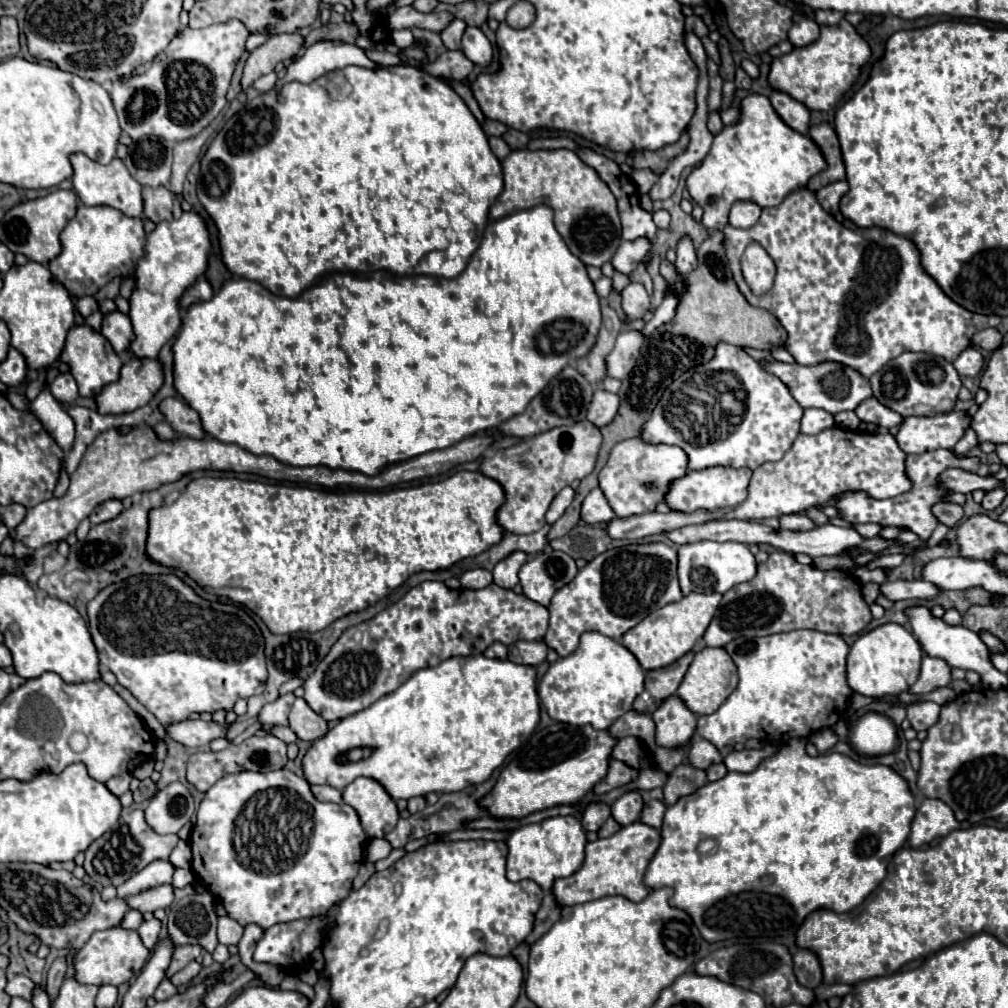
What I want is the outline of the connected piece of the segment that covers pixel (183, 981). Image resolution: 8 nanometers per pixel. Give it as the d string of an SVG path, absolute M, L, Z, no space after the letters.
M191 961L187 967L183 967L181 971L177 971L175 975L171 975L169 981L173 985L177 985L177 987L185 987L185 985L189 985L199 975L199 971L201 971L201 965L197 961Z

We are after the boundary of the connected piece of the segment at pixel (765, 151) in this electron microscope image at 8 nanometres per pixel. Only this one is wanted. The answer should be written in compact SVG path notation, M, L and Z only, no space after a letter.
M749 95L741 103L741 119L735 125L727 125L721 133L715 135L711 151L703 159L703 165L693 169L693 173L687 177L687 189L693 197L693 201L703 207L703 219L701 225L705 229L717 229L721 231L727 223L727 215L731 205L737 199L747 199L757 203L759 207L775 207L779 205L787 193L793 189L801 189L807 185L807 181L821 173L825 169L825 157L821 149L815 145L815 141L807 135L797 133L791 129L771 107L771 101L765 95Z

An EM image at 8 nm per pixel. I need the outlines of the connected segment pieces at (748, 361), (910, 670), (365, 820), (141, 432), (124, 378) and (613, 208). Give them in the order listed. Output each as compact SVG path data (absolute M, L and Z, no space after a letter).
M721 343L713 361L699 365L673 381L657 409L643 425L643 439L679 445L689 455L689 469L717 465L757 469L767 461L779 461L799 435L803 407L793 399L787 385L765 371L743 347Z
M899 623L879 625L873 631L863 633L851 645L851 651L847 655L849 687L867 697L885 697L909 691L919 677L921 657L923 657L921 645L909 629L905 629Z
M357 777L353 783L349 783L345 789L343 789L343 803L351 805L357 813L359 813L359 819L361 819L361 825L365 829L365 833L369 837L385 837L389 831L393 831L393 827L397 825L397 819L399 819L399 811L397 811L397 805L395 801L391 799L391 795L385 791L385 787L371 779L371 777Z
M137 425L127 435L119 435L117 429L109 429L109 431L101 433L101 437L97 437L93 441L93 445L89 445L89 449L85 451L79 467L69 477L71 483L69 483L69 489L65 491L65 495L45 499L39 505L31 507L27 511L27 517L21 521L21 525L17 525L15 533L17 533L17 539L23 541L29 549L39 549L47 543L63 541L75 531L75 527L83 519L87 519L91 515L91 511L99 503L103 503L107 499L125 499L125 497L131 497L133 493L159 489L161 485L175 483L183 475L199 471L199 469L201 471L215 469L215 471L255 473L255 475L263 475L269 479L277 479L277 481L293 481L293 483L297 481L297 483L321 485L321 487L329 487L329 489L335 487L335 491L349 491L349 489L353 489L353 491L379 491L385 487L399 485L399 483L407 483L407 481L415 481L415 479L423 479L423 477L435 477L435 475L449 471L455 465L475 461L501 437L503 437L501 431L477 433L473 437L467 437L465 441L459 441L457 445L451 445L449 449L441 449L437 453L425 453L421 457L413 457L409 461L391 465L389 469L385 469L383 473L379 473L375 477L369 477L369 475L363 475L357 471L343 471L343 469L329 469L329 467L291 467L291 465L277 461L271 455L253 455L253 453L241 449L239 445L221 443L217 439L197 441L197 439L191 439L185 435L177 435L175 439L165 441L165 439L159 439L157 433L153 431L153 427L149 427L149 425Z
M129 355L123 363L121 379L107 385L97 395L97 405L101 413L129 413L129 409L139 409L147 405L153 399L153 395L161 389L161 385L163 385L163 367L159 359L139 359L135 355Z
M569 149L553 151L511 151L503 161L505 189L491 207L491 219L501 219L515 211L523 211L535 205L549 205L555 209L555 227L565 239L573 255L585 265L601 267L611 261L621 243L621 221L617 213L617 201L597 171L585 165L577 153Z

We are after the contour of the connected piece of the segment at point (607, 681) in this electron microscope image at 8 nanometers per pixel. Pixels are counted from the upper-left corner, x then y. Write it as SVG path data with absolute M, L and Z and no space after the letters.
M583 633L577 651L571 653L569 657L555 661L547 669L547 673L543 675L543 679L539 683L539 699L553 721L561 721L567 725L593 725L593 729L607 729L623 713L627 713L631 709L635 697L641 695L641 691L643 691L643 679L645 679L645 673L637 661L637 657L633 657L633 653L629 653L629 649L625 649L621 643L609 639L601 633Z

